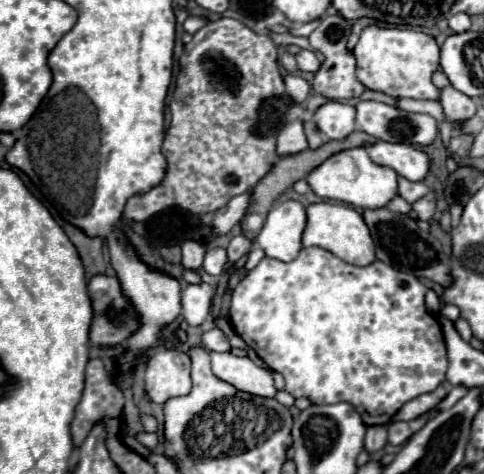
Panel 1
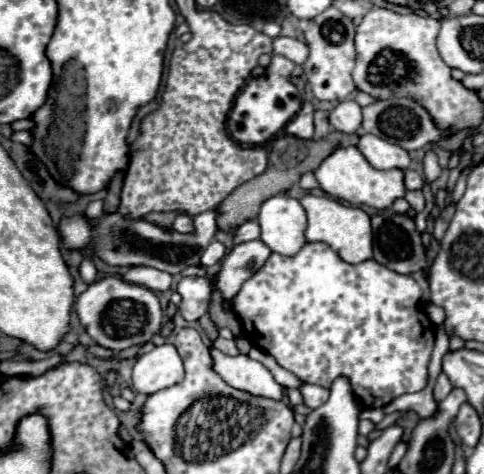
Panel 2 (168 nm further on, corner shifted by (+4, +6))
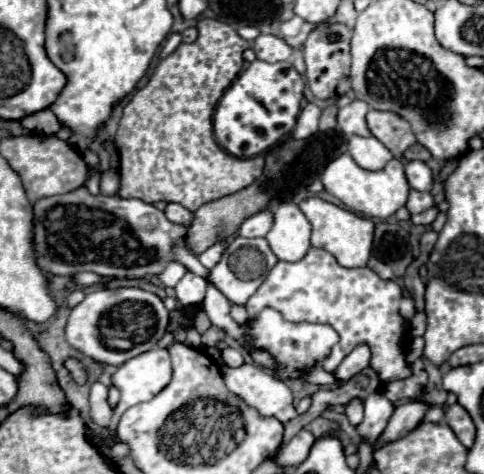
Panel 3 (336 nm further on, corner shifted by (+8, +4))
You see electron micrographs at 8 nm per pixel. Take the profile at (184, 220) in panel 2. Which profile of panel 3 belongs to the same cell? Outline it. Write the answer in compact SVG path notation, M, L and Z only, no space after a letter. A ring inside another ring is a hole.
M168 204L166 206L166 218L170 220L170 222L174 222L174 224L190 224L192 222L192 218L194 218L194 214L192 212L188 212L184 206L180 206L180 204Z

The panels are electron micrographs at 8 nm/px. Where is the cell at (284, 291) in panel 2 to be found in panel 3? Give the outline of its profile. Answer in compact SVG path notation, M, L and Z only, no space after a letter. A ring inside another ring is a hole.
M310 248L308 254L298 260L298 262L278 262L270 274L266 276L266 280L262 282L262 286L256 290L256 294L246 302L246 310L248 310L248 318L256 320L256 316L262 312L262 308L274 308L278 310L288 322L318 322L318 324L330 324L340 340L338 344L332 348L332 352L318 362L316 366L320 366L326 372L334 372L336 366L360 344L366 344L370 348L370 368L378 374L380 384L386 386L390 382L396 380L404 380L408 376L412 376L412 366L406 360L406 346L404 336L406 336L406 326L404 326L404 318L398 310L402 300L402 288L392 282L392 280L382 280L374 270L370 270L368 266L364 268L344 268L336 262L336 258L332 254L328 254L322 248Z

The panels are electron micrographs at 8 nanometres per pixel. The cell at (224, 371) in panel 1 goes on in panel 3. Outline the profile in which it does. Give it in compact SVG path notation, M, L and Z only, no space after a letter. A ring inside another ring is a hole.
M244 362L238 368L222 366L222 378L230 392L240 396L260 414L278 418L280 422L288 422L298 416L292 406L290 388L270 370Z

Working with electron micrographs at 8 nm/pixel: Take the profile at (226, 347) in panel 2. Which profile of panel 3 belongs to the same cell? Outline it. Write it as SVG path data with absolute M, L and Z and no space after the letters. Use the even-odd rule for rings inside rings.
M224 348L222 350L222 360L228 364L228 366L240 366L244 362L244 356L240 350L234 350L234 348Z

